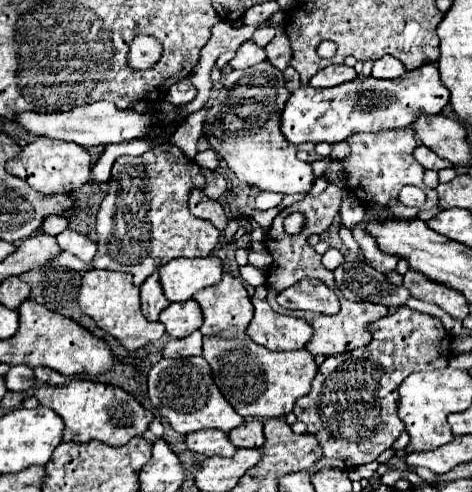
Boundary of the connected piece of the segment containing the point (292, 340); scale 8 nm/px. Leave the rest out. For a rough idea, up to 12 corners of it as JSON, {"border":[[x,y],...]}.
{"border":[[266,286],[252,296],[248,338],[268,350],[300,350],[312,326],[270,310]]}

